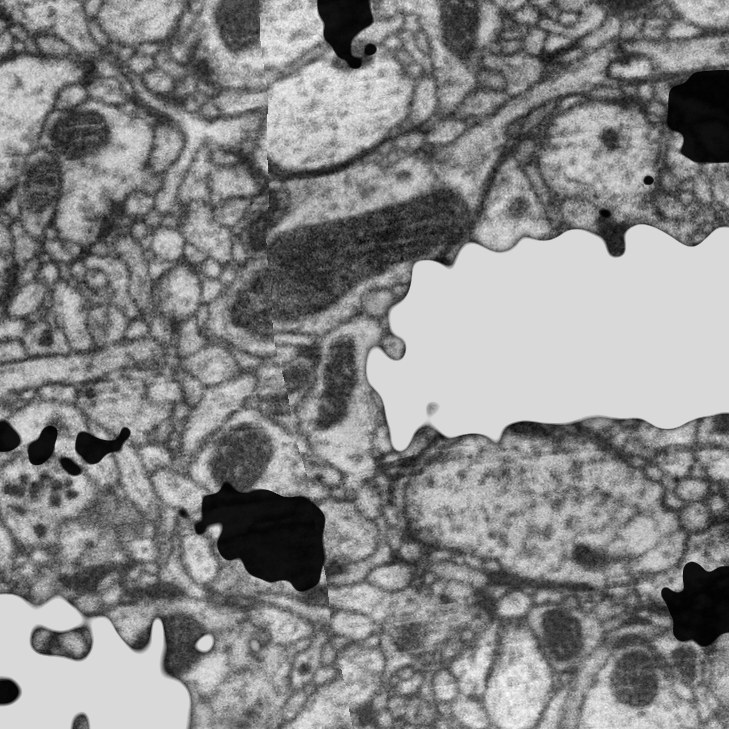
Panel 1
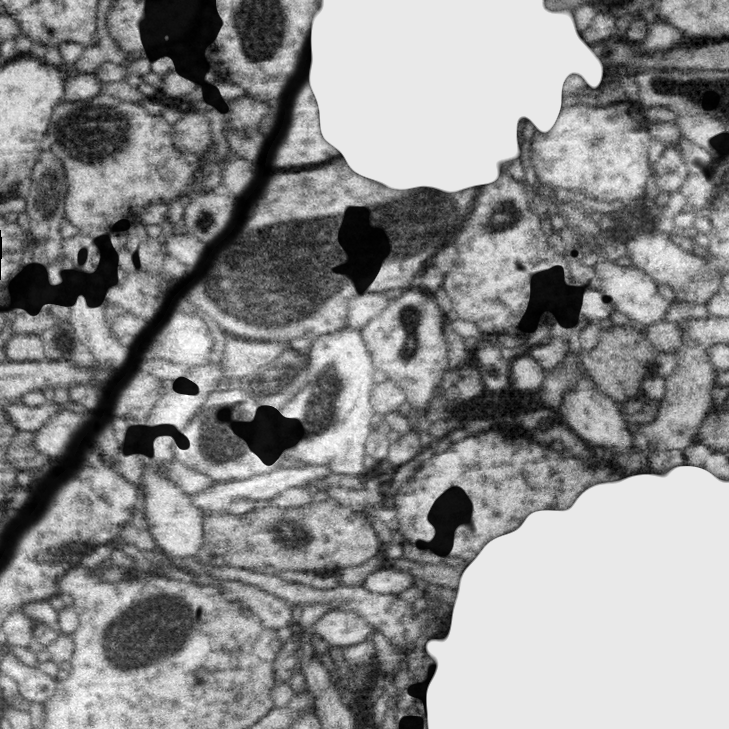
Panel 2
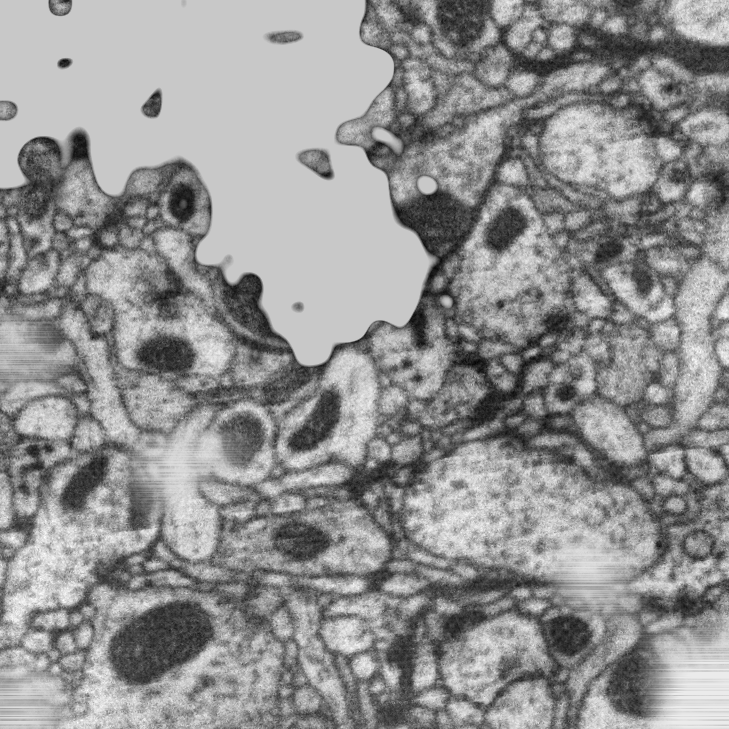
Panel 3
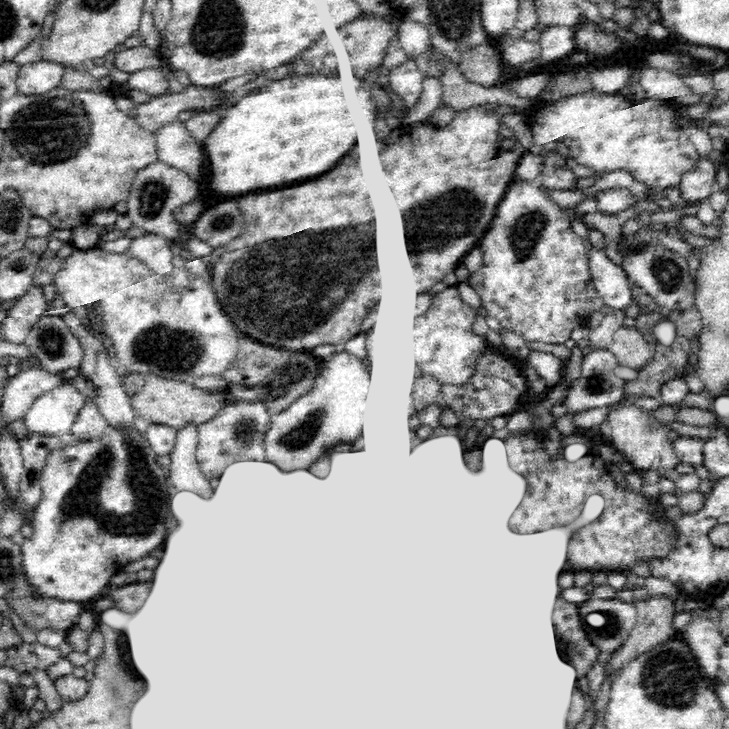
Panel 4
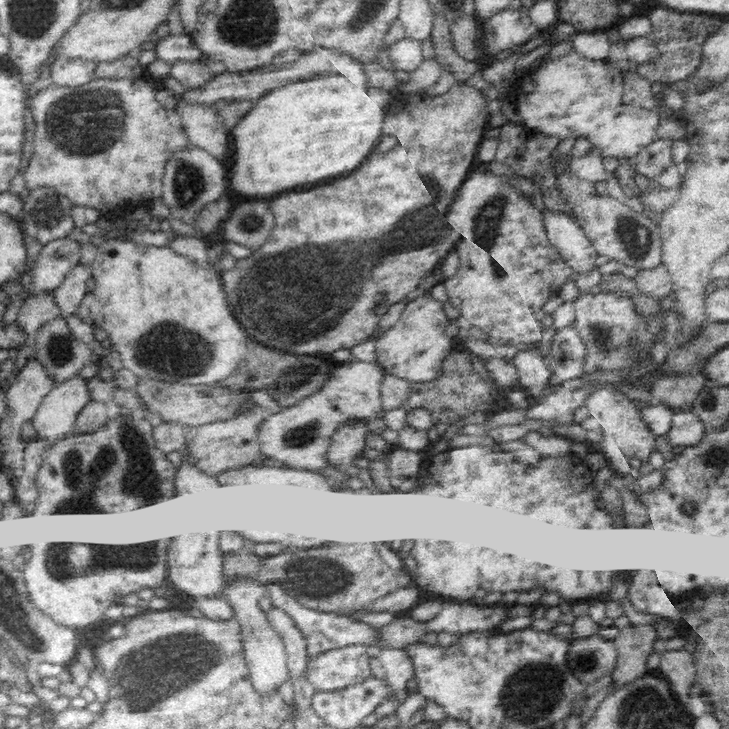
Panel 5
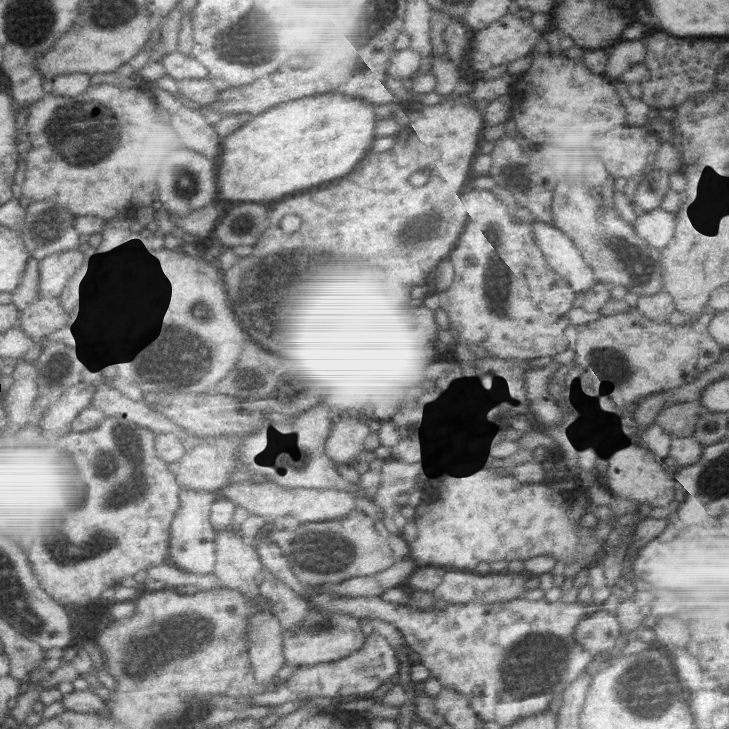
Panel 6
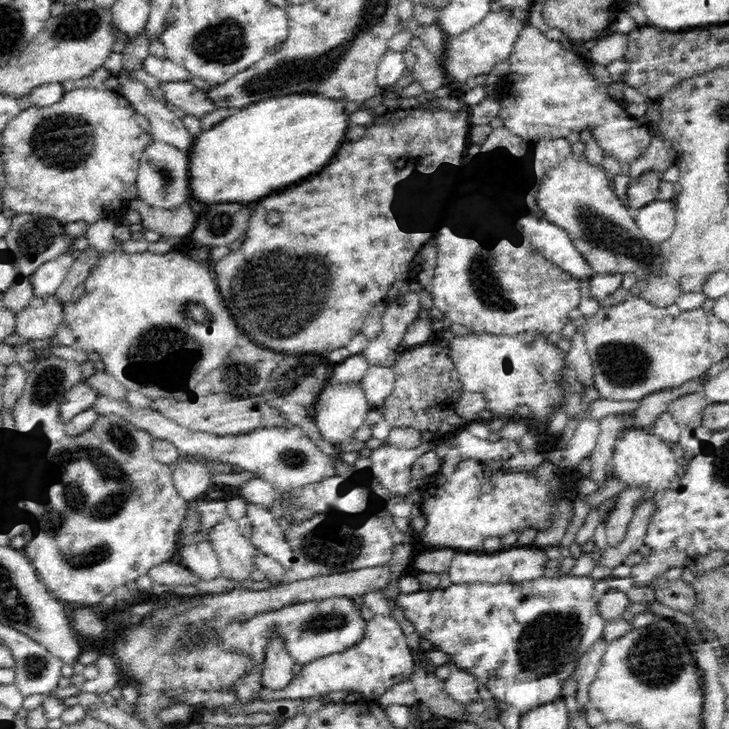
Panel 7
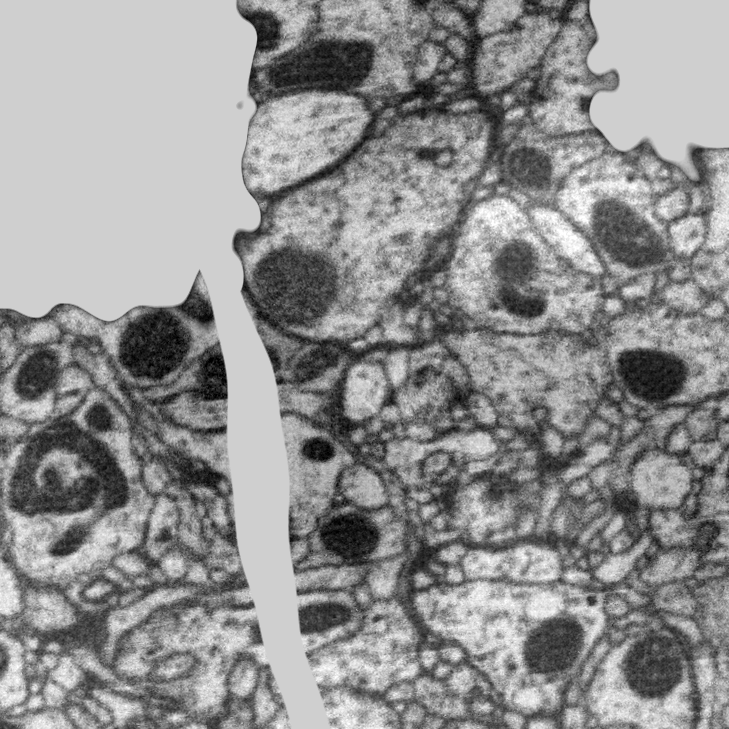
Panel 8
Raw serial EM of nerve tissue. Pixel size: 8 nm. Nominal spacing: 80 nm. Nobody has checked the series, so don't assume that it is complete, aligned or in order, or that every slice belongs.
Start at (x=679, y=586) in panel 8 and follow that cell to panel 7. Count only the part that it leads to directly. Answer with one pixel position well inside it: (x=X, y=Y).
(x=679, y=596)

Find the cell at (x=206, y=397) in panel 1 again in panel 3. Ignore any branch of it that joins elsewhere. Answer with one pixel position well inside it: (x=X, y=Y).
(x=191, y=526)

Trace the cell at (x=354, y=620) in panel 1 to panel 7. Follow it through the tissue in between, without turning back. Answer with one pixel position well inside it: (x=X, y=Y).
(x=312, y=630)

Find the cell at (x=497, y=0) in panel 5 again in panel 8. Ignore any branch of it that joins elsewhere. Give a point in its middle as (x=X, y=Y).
(x=499, y=11)

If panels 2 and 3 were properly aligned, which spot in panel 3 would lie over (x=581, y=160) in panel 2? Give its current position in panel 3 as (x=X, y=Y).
(x=590, y=165)

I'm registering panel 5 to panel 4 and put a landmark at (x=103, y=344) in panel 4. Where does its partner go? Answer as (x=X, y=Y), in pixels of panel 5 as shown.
(x=111, y=345)

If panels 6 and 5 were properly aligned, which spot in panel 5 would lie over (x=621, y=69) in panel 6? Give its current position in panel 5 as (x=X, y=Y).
(x=620, y=47)

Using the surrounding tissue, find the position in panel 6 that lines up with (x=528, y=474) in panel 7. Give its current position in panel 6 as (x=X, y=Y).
(x=528, y=492)

